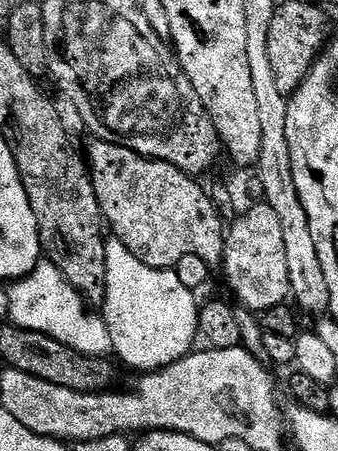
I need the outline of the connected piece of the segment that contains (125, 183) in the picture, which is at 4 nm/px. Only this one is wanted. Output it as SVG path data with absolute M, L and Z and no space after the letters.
M94 138L91 141L90 149L85 149L84 156L88 161L96 198L100 202L103 221L108 225L113 239L124 242L124 246L128 246L128 250L132 250L140 262L153 268L173 269L184 254L196 254L196 258L204 258L204 262L211 266L221 265L226 245L224 224L222 228L223 213L211 200L209 191L198 185L201 183L195 177L168 162L142 156L136 150L125 148L112 140Z

